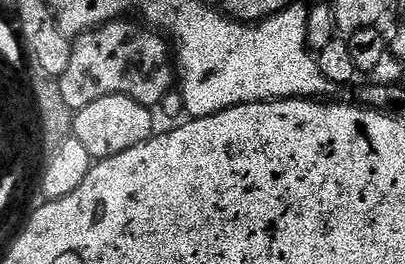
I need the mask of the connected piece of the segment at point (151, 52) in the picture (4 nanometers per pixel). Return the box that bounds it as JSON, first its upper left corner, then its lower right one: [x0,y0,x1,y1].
[58,18,178,113]

